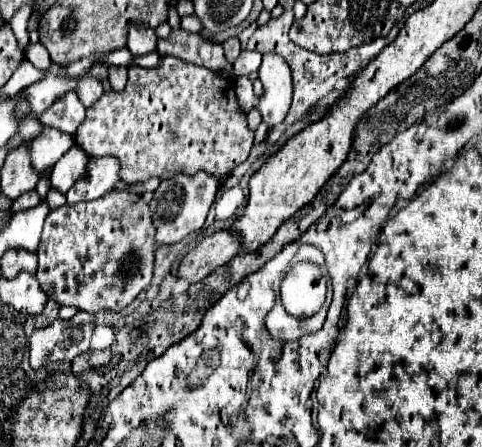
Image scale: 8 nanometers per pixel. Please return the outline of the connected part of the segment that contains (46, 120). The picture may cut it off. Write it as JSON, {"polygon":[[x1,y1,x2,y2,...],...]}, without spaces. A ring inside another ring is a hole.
{"polygon":[[67,91,61,99,57,99,47,111,43,111,39,115,39,121,45,127,53,127,57,131,73,135,77,131,77,127,83,123,85,111,87,109,77,99,77,95,73,91]]}

